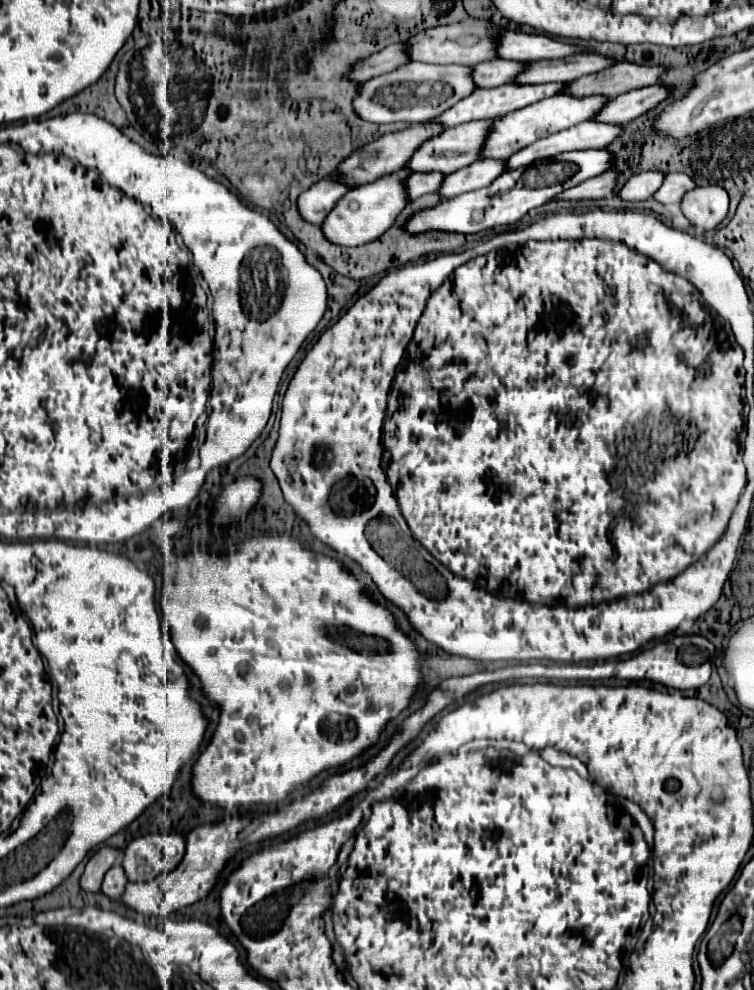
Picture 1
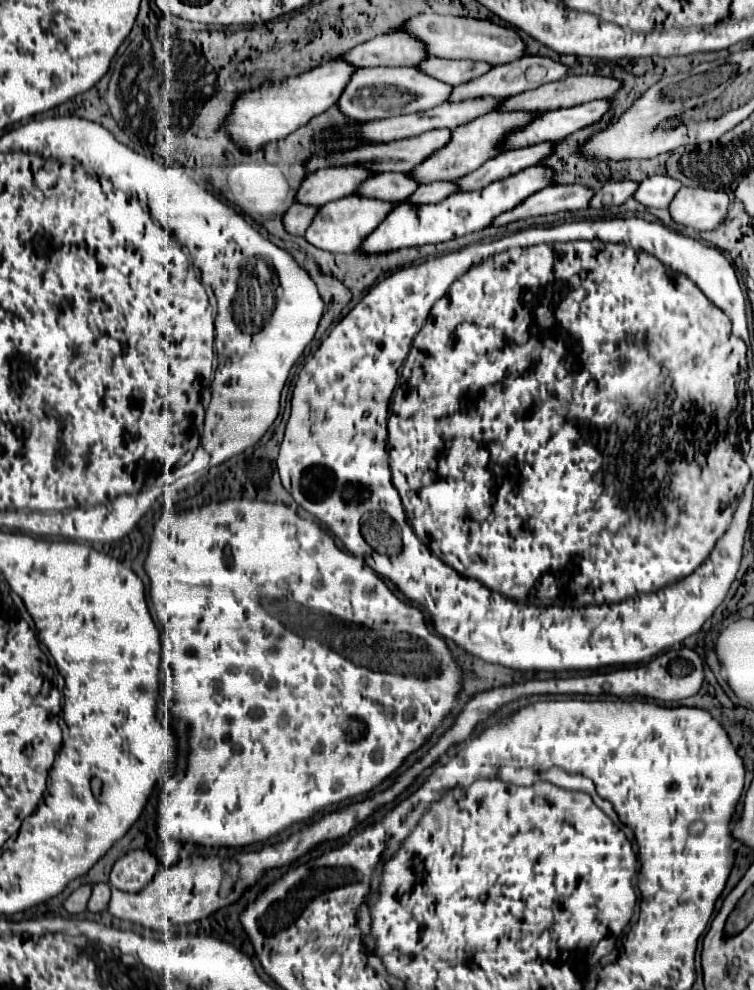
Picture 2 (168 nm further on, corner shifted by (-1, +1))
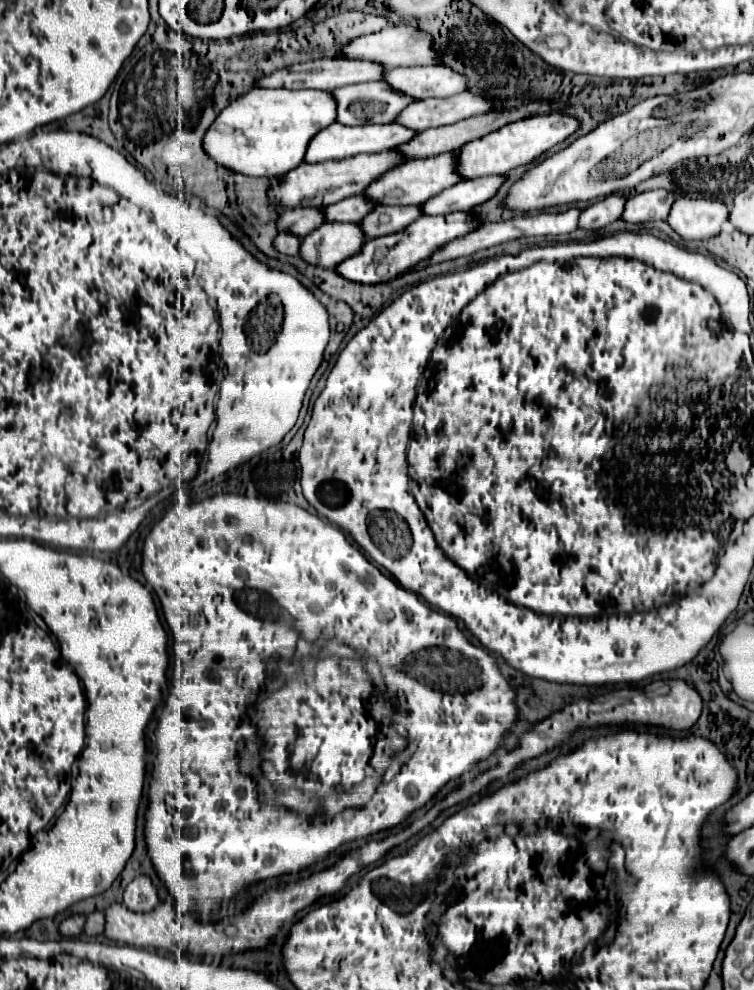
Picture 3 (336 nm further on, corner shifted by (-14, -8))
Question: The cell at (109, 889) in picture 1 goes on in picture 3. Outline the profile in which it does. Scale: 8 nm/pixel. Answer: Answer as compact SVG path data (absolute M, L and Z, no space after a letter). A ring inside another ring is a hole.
M102 912L88 914L86 924L84 924L84 936L92 938L92 936L98 936L102 932L104 932L104 914Z

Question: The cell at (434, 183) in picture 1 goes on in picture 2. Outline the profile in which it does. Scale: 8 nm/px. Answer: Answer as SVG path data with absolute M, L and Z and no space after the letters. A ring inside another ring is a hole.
M377 173L375 177L371 177L371 181L365 181L359 187L359 193L363 193L363 197L403 203L417 191L417 187L419 183L411 173Z

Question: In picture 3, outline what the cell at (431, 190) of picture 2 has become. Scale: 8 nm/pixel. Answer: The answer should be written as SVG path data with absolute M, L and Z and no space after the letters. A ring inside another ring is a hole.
M376 206L360 220L360 230L366 238L378 238L404 230L410 222L420 218L418 206Z

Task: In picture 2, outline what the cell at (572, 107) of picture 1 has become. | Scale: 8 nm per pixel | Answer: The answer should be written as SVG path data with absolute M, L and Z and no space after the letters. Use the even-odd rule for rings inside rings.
M495 111L495 113L489 113L487 117L477 117L475 121L471 121L471 125L459 125L459 129L453 129L451 141L443 149L439 149L439 153L433 153L427 161L423 161L423 165L415 167L411 175L419 183L433 183L433 181L449 181L455 177L459 179L467 173L473 173L485 161L499 155L499 151L503 149L505 137L509 133L527 127L535 117L537 113L531 113L531 111L503 111L503 113Z

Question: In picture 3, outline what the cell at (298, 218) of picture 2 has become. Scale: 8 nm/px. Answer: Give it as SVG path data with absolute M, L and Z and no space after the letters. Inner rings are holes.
M278 234L274 238L274 248L276 252L280 254L286 254L286 256L298 256L298 246L300 246L300 238L294 236L294 234Z

